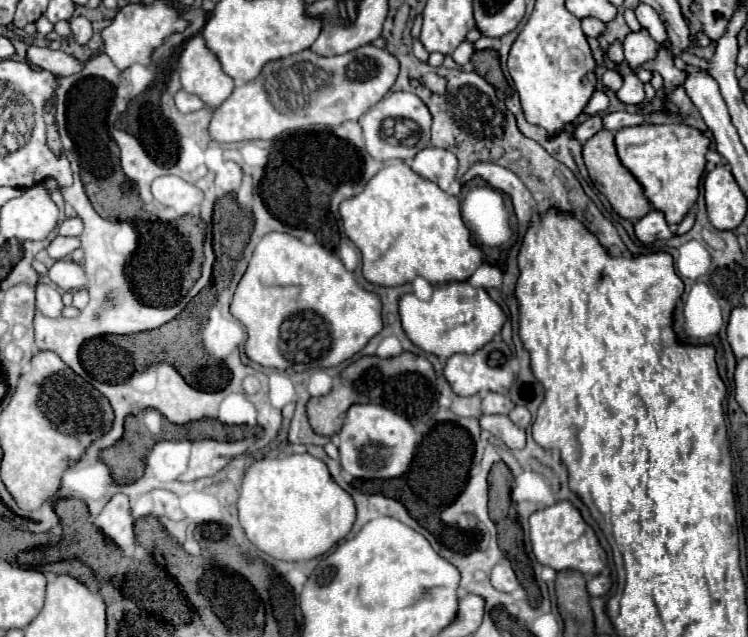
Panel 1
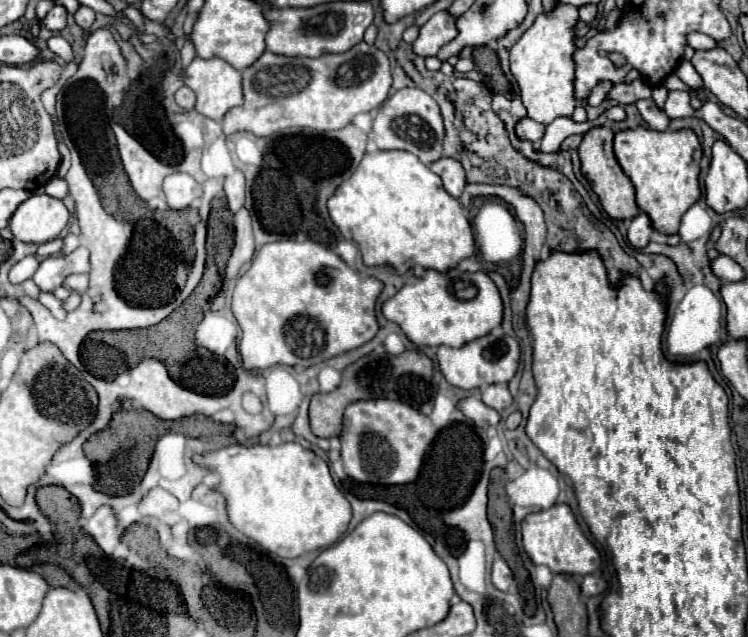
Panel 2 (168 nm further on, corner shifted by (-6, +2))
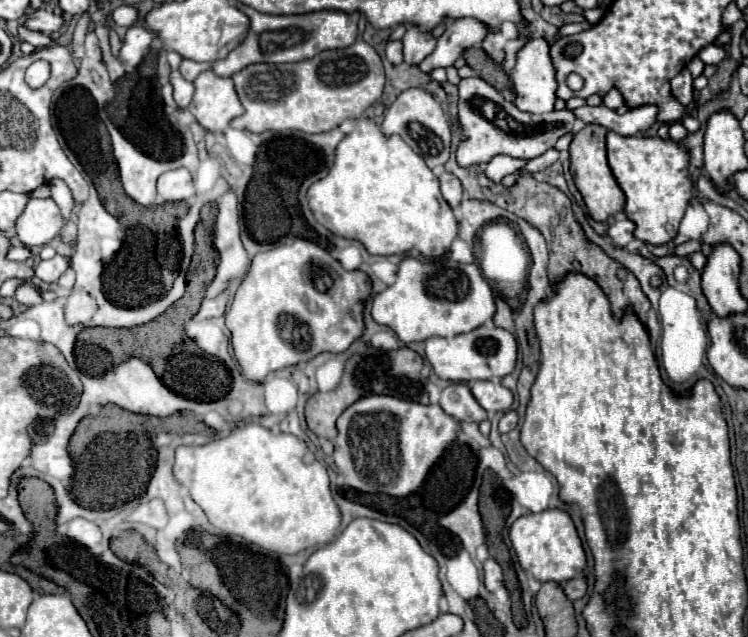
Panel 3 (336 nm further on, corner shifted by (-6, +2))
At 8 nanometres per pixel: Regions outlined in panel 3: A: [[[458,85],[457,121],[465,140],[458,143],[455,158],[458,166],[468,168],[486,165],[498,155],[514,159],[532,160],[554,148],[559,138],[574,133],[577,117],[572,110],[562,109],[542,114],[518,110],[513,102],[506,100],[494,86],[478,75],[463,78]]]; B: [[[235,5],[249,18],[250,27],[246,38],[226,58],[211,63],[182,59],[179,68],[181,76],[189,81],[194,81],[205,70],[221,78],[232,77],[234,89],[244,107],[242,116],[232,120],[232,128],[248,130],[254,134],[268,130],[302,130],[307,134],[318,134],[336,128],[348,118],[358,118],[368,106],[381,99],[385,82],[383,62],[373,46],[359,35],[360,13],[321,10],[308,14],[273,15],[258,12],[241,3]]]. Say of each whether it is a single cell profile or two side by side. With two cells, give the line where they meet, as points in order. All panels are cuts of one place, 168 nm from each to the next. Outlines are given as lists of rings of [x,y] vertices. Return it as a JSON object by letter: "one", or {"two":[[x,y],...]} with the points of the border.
{"A":"one","B":{"two":[[360,37],[346,47],[324,49],[312,57],[295,62],[252,63],[233,77]]}}

